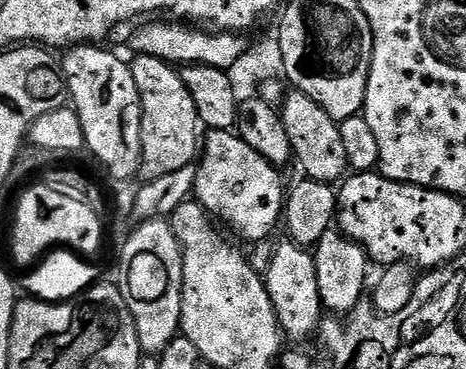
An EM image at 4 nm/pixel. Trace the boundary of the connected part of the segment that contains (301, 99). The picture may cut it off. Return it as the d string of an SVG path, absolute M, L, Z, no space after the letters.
M294 90L286 93L286 100L281 107L285 134L289 134L289 142L293 153L294 163L303 167L302 175L308 180L320 180L326 184L334 185L344 179L348 171L345 158L345 145L341 142L339 124L309 94Z

